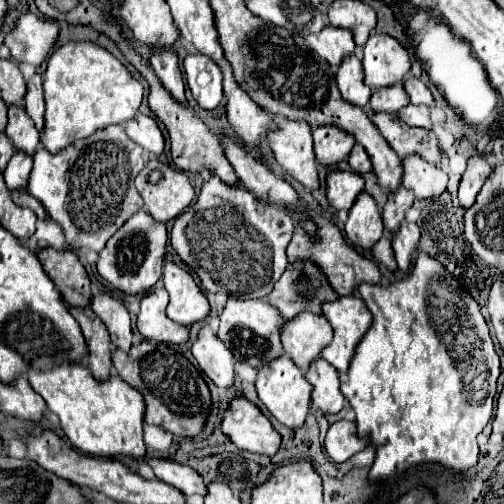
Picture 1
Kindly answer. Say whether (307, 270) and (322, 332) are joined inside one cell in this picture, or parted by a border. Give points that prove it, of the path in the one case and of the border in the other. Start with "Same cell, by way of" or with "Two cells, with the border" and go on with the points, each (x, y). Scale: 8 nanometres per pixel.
Two cells, with the border (283, 319), (292, 319), (294, 316), (296, 316), (298, 312), (301, 311), (322, 313)

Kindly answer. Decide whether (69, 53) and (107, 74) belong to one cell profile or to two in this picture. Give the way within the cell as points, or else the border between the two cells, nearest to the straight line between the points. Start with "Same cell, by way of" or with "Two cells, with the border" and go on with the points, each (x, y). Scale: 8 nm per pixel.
Same cell, by way of (97, 69)

